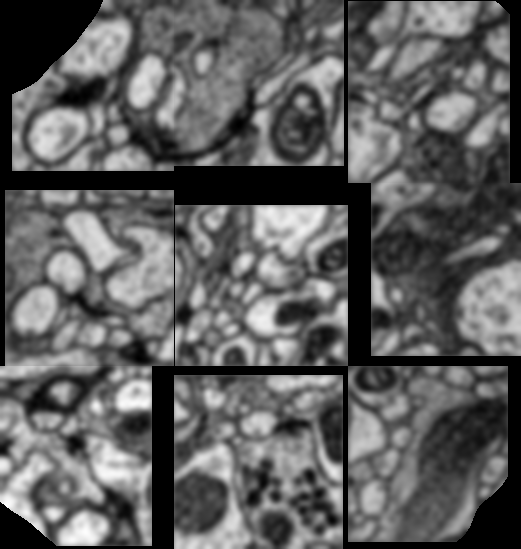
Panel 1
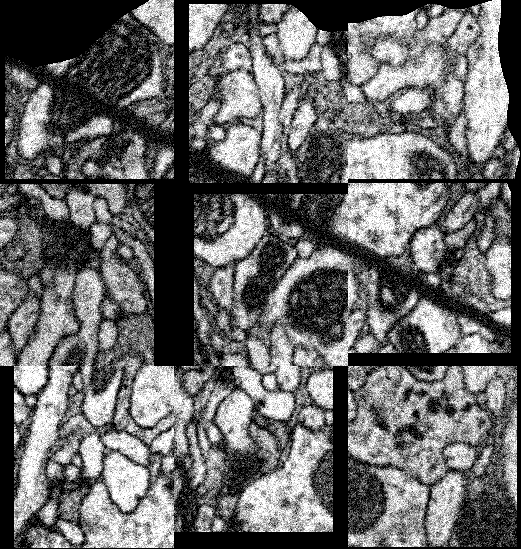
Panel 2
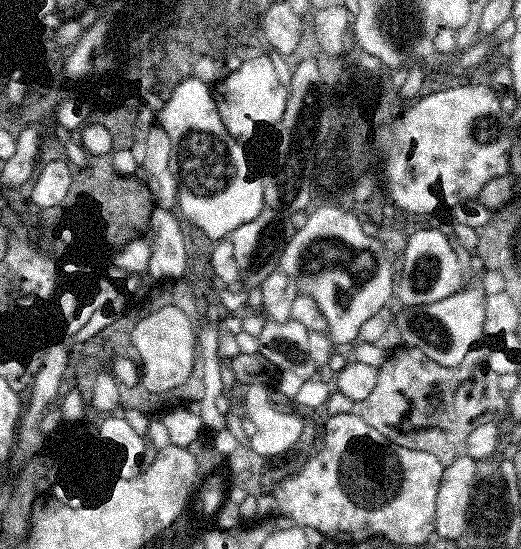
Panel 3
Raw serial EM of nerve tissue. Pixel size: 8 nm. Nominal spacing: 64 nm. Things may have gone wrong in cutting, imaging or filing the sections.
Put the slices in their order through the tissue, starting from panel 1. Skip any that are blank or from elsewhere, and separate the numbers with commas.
1, 3, 2

